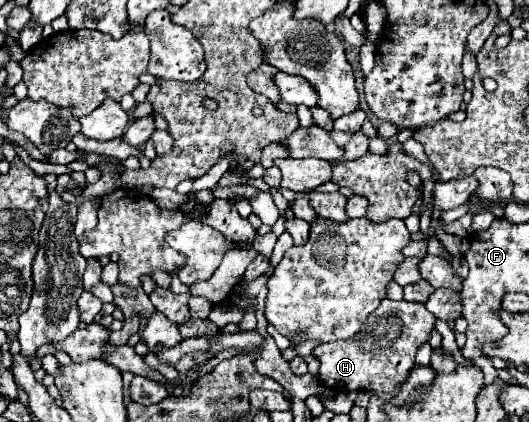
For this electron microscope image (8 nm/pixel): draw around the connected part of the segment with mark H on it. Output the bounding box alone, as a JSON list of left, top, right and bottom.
[313,298,435,392]

